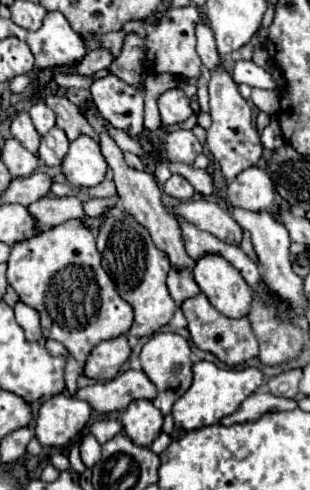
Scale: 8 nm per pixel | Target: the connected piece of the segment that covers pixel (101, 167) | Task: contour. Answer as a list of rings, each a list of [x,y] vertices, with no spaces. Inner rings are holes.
[[[80,136],[70,144],[70,150],[64,156],[60,168],[68,184],[92,188],[104,180],[108,166],[100,152],[100,146],[92,138]]]

